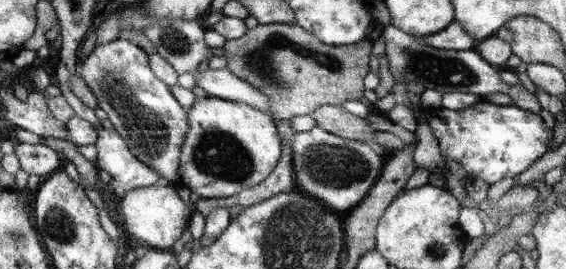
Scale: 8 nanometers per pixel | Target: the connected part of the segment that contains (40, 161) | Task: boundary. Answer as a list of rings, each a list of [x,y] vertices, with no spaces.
[[[20,143],[16,154],[21,158],[21,171],[29,175],[49,176],[64,166],[61,153],[45,144]]]

